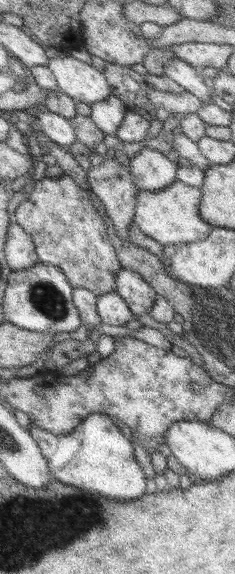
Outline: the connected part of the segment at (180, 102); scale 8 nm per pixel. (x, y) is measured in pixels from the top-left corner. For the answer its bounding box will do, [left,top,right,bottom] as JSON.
[147,89,203,117]

